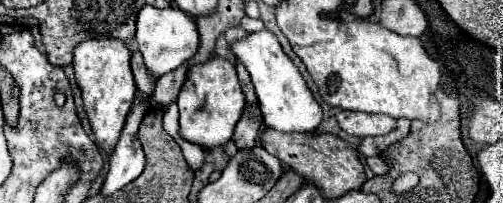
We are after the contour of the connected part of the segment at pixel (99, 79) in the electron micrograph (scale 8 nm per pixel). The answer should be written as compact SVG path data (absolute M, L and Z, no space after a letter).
M113 37L85 39L75 47L73 67L75 67L77 83L83 93L83 103L93 133L101 143L101 147L111 155L137 95L137 85L131 73L131 49L127 47L125 41Z

